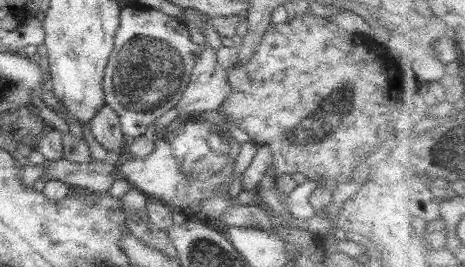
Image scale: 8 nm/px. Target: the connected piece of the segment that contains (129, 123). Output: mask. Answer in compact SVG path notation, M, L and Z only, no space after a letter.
M102 86L102 90L104 92L104 103L117 114L120 128L122 128L122 134L129 140L139 137L147 127L153 124L156 118L164 114L167 110L170 110L177 103L177 100L166 102L158 110L152 110L152 112L146 112L146 114L142 114L142 112L126 112L116 102L114 92L112 92L112 86Z

